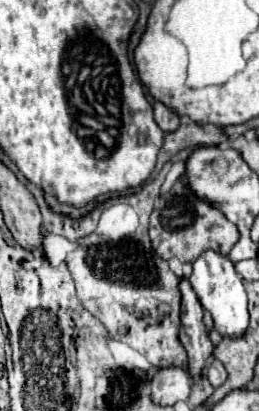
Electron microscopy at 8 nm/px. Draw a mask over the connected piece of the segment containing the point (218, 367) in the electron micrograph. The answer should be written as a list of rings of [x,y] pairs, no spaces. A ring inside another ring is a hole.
[[[214,359],[206,377],[212,383],[212,387],[220,387],[226,381],[226,369],[224,369],[224,365],[218,359]]]

